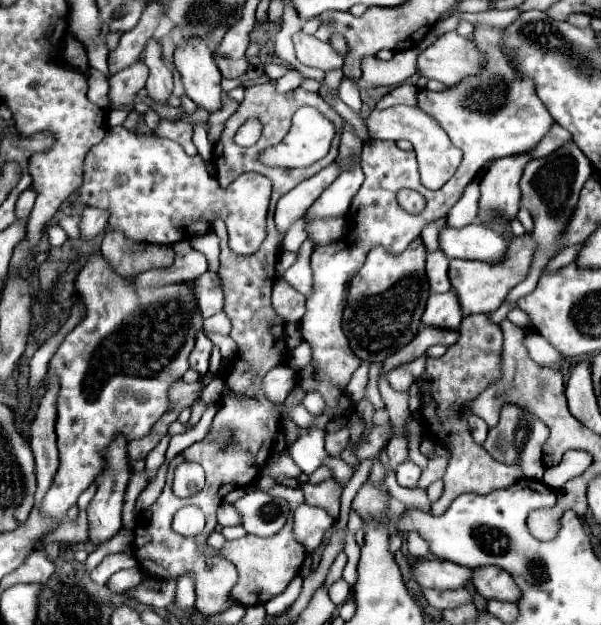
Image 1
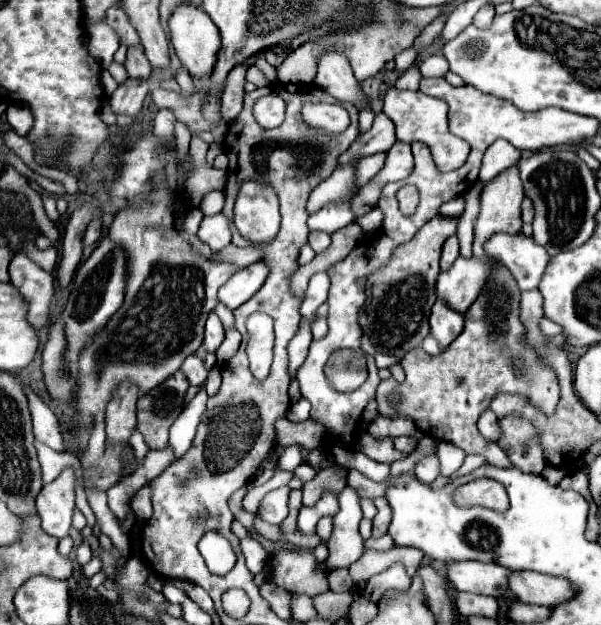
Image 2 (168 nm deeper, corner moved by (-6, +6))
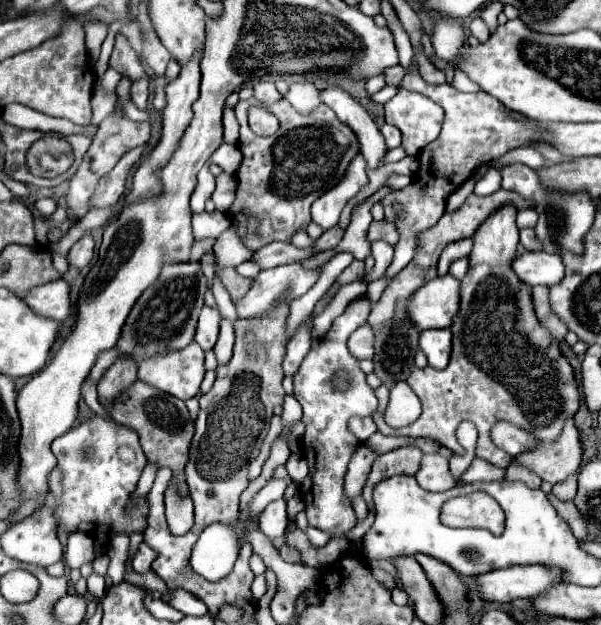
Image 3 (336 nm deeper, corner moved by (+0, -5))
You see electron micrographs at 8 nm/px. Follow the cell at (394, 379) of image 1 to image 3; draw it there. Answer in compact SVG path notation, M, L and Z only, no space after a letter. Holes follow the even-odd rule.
M398 382L390 390L390 404L386 408L386 422L414 422L420 416L420 400L406 382Z

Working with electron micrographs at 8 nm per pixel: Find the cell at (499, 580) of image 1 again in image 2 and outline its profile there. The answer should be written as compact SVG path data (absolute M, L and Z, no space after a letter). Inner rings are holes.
M512 571L512 577L508 577L508 589L522 603L546 607L554 607L572 597L572 589L566 579L534 571Z

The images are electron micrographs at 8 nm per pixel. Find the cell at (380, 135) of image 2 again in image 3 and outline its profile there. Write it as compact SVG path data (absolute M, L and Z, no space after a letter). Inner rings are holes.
M384 124L384 126L380 128L380 132L384 134L384 140L386 140L386 146L388 146L388 148L396 148L396 146L402 144L402 134L398 132L396 126Z

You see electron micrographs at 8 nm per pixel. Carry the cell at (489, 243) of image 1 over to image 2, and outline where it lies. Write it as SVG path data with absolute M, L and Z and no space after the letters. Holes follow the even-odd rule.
M494 233L484 243L484 253L510 269L510 273L518 279L520 291L536 289L550 261L546 249L522 233Z

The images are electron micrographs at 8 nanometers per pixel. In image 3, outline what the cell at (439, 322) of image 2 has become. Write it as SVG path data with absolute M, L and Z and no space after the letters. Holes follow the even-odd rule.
M450 328L442 330L424 330L420 334L420 348L428 358L428 364L432 368L446 368L450 358L450 346L452 346L452 332Z

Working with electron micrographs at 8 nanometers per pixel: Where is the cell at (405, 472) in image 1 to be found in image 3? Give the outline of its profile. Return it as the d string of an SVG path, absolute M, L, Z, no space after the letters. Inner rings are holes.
M426 454L422 458L422 468L416 474L416 480L424 490L430 492L446 492L458 484L458 480L450 474L448 458L440 454Z

